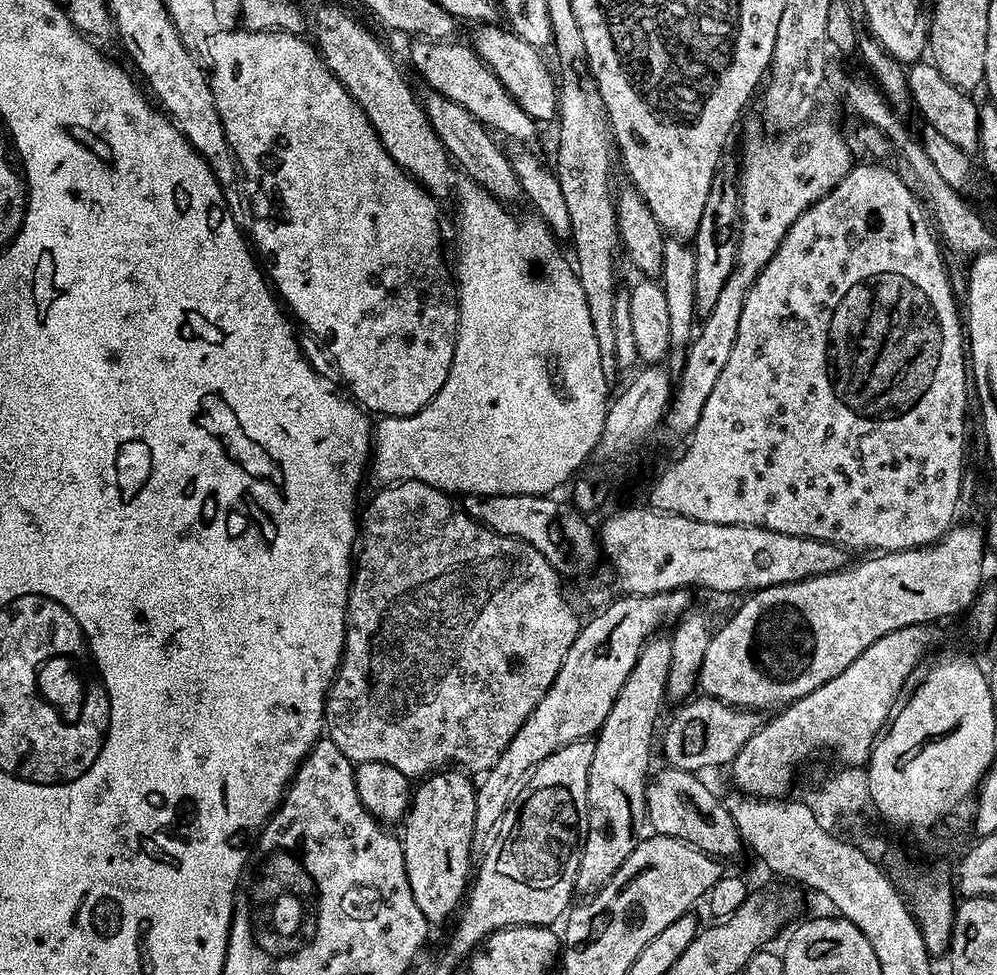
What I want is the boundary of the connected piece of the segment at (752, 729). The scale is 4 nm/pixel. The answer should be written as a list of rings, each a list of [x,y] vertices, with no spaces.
[[[703,694],[681,703],[677,708],[680,709],[669,718],[664,728],[664,756],[668,759],[665,761],[673,768],[697,774],[703,773],[703,768],[731,765],[738,750],[754,738],[762,723],[759,711],[723,704],[713,696]]]

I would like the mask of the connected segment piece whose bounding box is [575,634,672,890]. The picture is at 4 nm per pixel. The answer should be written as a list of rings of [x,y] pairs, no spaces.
[[[656,634],[645,640],[638,654],[638,662],[634,662],[634,670],[630,670],[626,682],[622,682],[622,690],[618,690],[618,698],[595,737],[588,783],[588,832],[584,836],[584,850],[580,853],[580,868],[576,871],[577,885],[589,884],[592,890],[602,887],[618,870],[618,866],[630,858],[634,846],[642,839],[648,811],[646,781],[650,776],[648,763],[652,760],[652,731],[656,728],[655,720],[660,716],[660,707],[666,704],[671,657],[672,642],[667,635]]]

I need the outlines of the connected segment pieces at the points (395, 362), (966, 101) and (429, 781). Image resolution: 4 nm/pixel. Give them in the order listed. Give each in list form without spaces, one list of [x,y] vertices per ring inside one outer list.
[[[233,30],[218,33],[206,44],[206,50],[208,48],[206,68],[210,73],[214,106],[222,122],[228,150],[236,161],[237,169],[242,173],[242,180],[248,183],[247,203],[248,200],[252,203],[252,212],[260,219],[260,224],[252,228],[252,236],[250,232],[250,240],[255,251],[261,257],[264,255],[268,259],[266,272],[270,277],[271,287],[275,289],[279,299],[287,305],[290,312],[292,307],[291,315],[308,327],[305,328],[307,335],[313,340],[320,341],[334,368],[340,371],[341,378],[348,383],[347,391],[351,399],[369,413],[380,412],[376,414],[381,417],[412,416],[428,405],[434,394],[438,394],[438,390],[442,390],[442,382],[446,382],[446,374],[450,374],[450,362],[454,358],[456,345],[458,304],[454,299],[453,289],[452,292],[448,289],[450,268],[449,265],[448,268],[444,265],[444,252],[440,249],[440,224],[436,221],[434,204],[436,202],[432,193],[415,176],[409,175],[400,161],[384,149],[380,135],[368,121],[364,108],[352,97],[347,86],[331,71],[323,55],[313,45],[312,49],[306,40],[303,35],[285,31]]]
[[[917,62],[907,69],[908,92],[914,108],[924,115],[924,124],[938,130],[946,142],[954,142],[962,151],[976,154],[980,151],[980,104],[972,101],[967,91],[955,88],[931,62]]]
[[[441,770],[438,772],[433,772],[431,776],[421,779],[420,784],[415,785],[414,791],[410,796],[410,803],[408,805],[407,813],[402,821],[402,827],[404,827],[404,832],[402,831],[402,843],[404,845],[404,869],[408,875],[408,881],[410,882],[410,890],[414,894],[414,902],[418,902],[418,910],[422,910],[422,914],[428,919],[429,925],[436,926],[440,924],[443,920],[448,920],[454,913],[461,907],[462,901],[466,896],[466,889],[470,884],[470,868],[468,872],[468,863],[472,860],[472,832],[477,831],[476,826],[476,790],[477,785],[472,784],[473,777],[469,773],[463,770]]]

